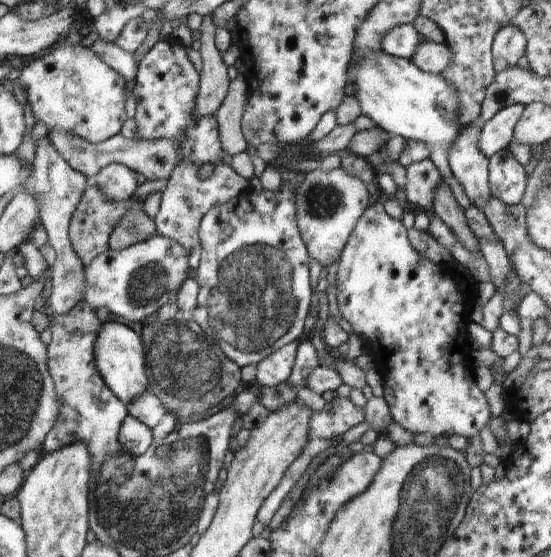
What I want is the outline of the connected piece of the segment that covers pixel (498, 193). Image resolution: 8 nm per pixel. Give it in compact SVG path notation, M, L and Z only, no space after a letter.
M508 147L494 153L488 160L489 187L492 197L508 206L519 204L528 185L523 164L515 161Z

